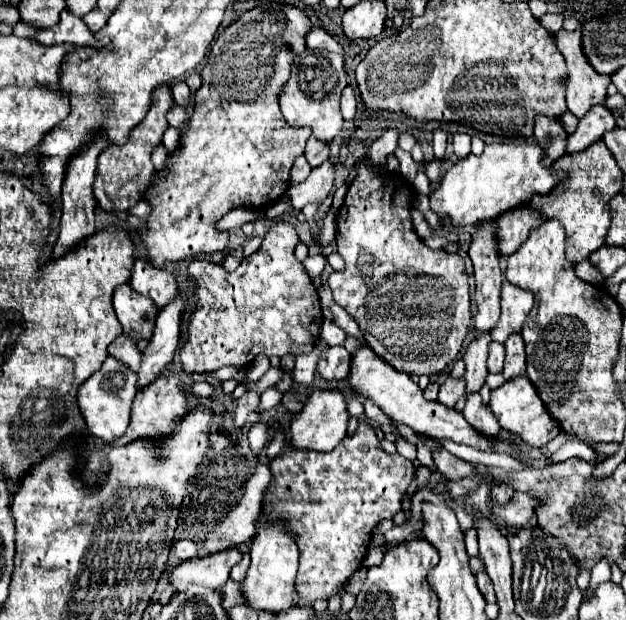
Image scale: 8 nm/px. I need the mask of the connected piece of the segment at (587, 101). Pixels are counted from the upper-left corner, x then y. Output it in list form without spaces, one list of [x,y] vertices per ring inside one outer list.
[[[560,30],[554,38],[558,50],[566,58],[568,66],[568,80],[566,80],[566,102],[568,110],[580,120],[592,106],[604,104],[606,100],[606,86],[610,84],[608,76],[598,74],[582,54],[580,46],[580,30],[566,32]]]

